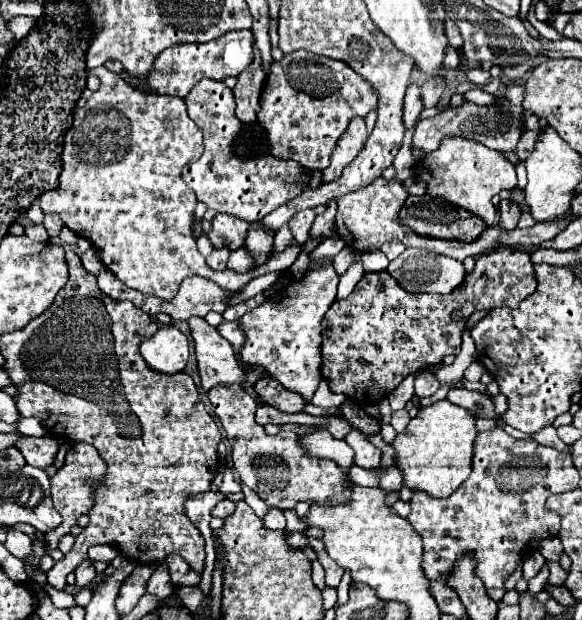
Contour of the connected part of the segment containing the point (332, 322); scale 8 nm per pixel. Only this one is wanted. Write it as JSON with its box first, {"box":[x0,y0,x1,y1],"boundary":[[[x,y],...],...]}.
{"box":[322,248,538,404],"boundary":[[[496,248],[488,254],[482,254],[476,258],[476,268],[472,270],[472,274],[468,274],[464,278],[464,284],[460,284],[460,288],[456,288],[456,292],[450,292],[450,294],[408,294],[406,290],[402,290],[398,286],[398,282],[388,274],[388,272],[368,272],[362,276],[362,280],[356,284],[354,292],[344,298],[344,300],[336,300],[332,304],[332,308],[326,312],[324,316],[324,340],[322,340],[322,376],[330,380],[330,388],[332,392],[340,392],[340,394],[346,394],[348,398],[360,402],[360,404],[372,404],[376,400],[382,400],[388,396],[388,392],[392,392],[408,374],[414,374],[418,370],[424,370],[426,366],[436,366],[442,362],[444,356],[448,354],[460,354],[460,344],[462,344],[462,330],[468,322],[468,318],[478,312],[478,310],[492,310],[492,308],[498,308],[498,306],[516,306],[520,304],[526,296],[530,296],[538,286],[538,280],[536,280],[536,274],[534,274],[534,264],[530,260],[530,254],[528,252],[520,252],[520,250],[510,250],[510,248]]]}

